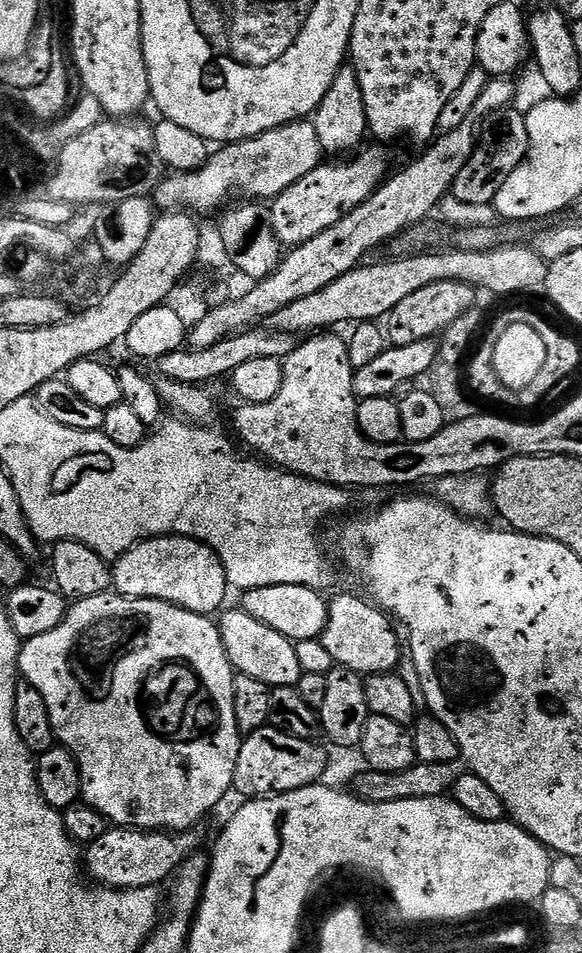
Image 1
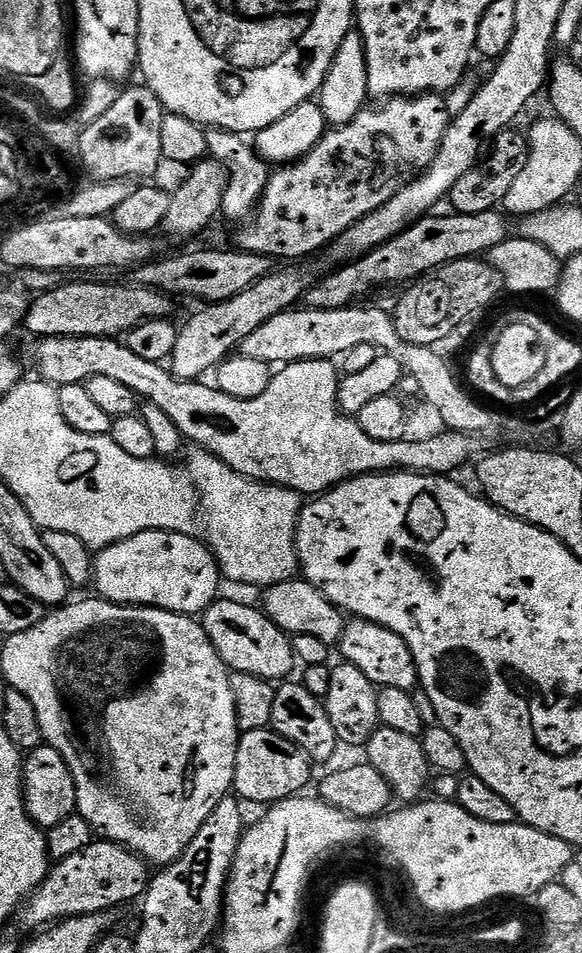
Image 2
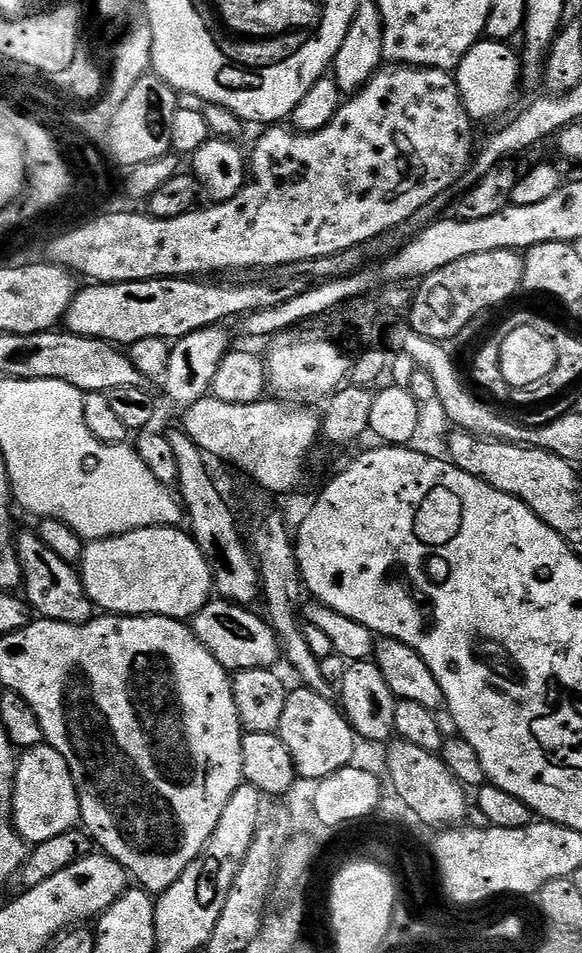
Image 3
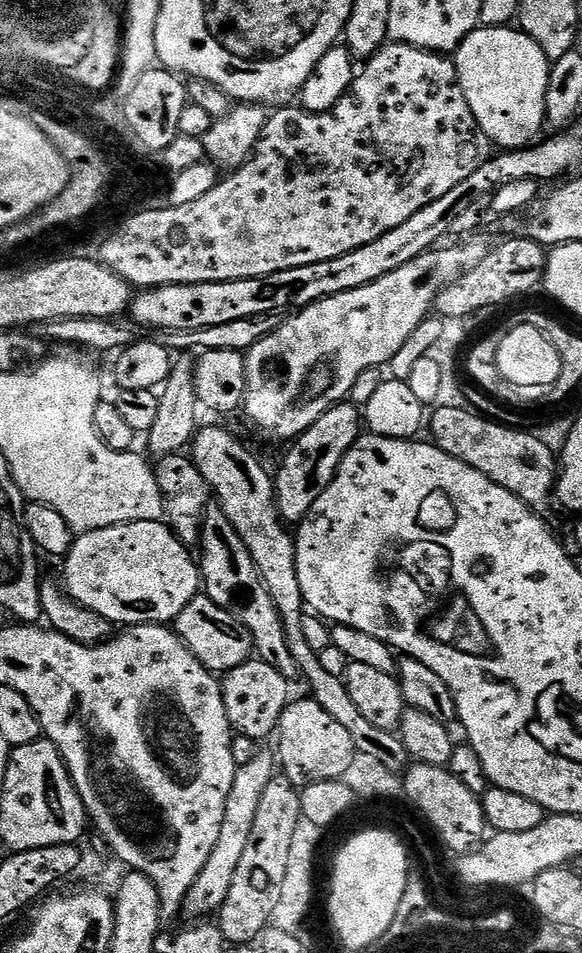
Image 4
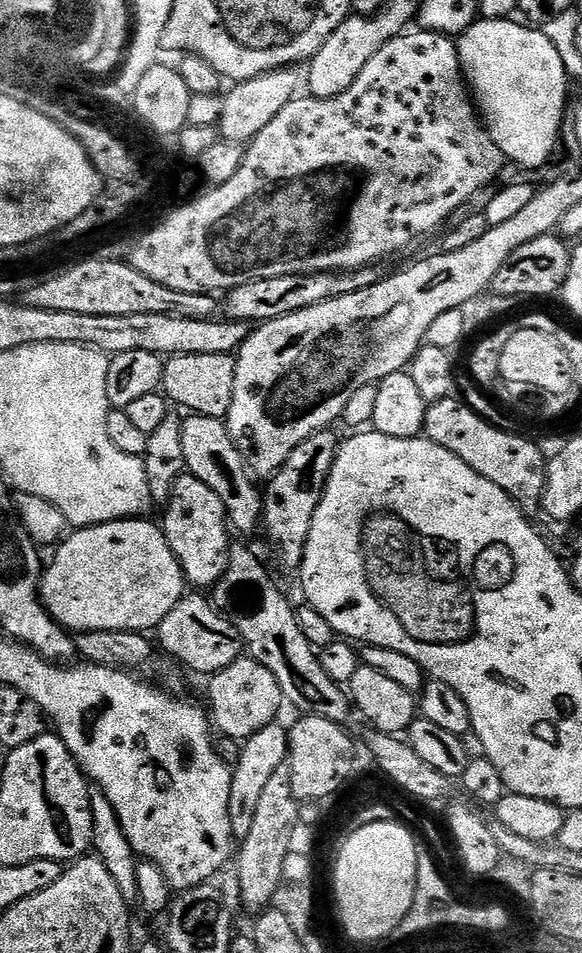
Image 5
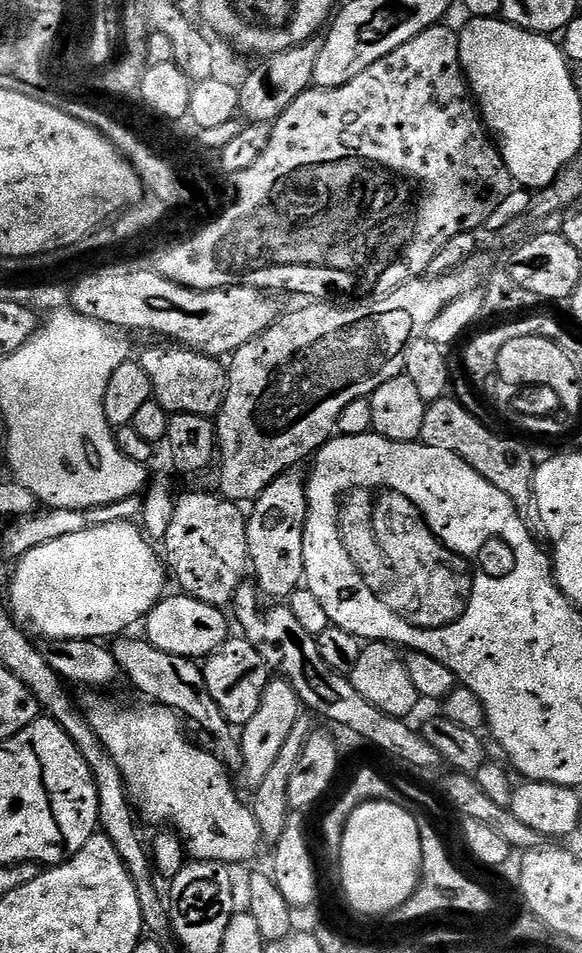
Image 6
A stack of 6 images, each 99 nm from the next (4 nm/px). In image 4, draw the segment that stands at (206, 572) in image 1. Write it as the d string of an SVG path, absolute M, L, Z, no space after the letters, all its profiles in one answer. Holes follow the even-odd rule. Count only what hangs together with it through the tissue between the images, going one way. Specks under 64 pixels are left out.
M139 520L118 526L106 526L93 532L79 533L64 564L66 591L84 608L94 610L113 626L133 624L171 625L186 610L186 606L202 592L202 573L197 557L192 557L185 544L167 523L159 520Z

